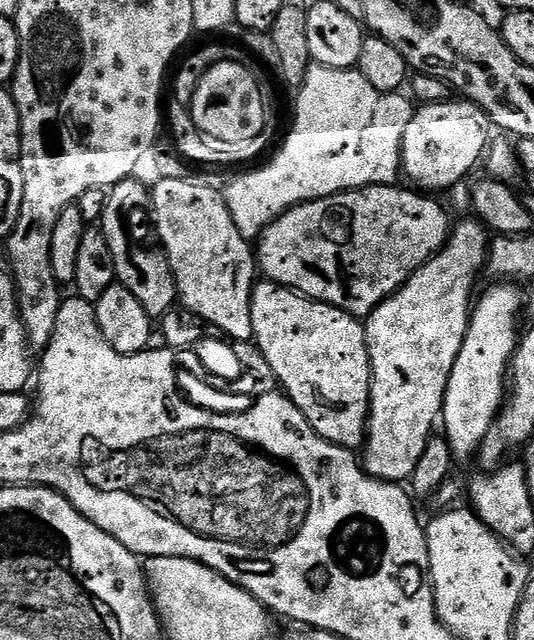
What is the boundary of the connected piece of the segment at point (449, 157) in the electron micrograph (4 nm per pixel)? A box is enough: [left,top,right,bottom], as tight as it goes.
[400,98,493,194]

